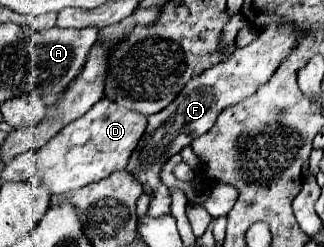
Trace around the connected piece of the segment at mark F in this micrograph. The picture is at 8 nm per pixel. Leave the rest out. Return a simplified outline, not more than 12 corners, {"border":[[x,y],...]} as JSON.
{"border":[[272,24],[148,116],[126,170],[170,214],[160,170],[224,108],[254,94],[298,44]]}

